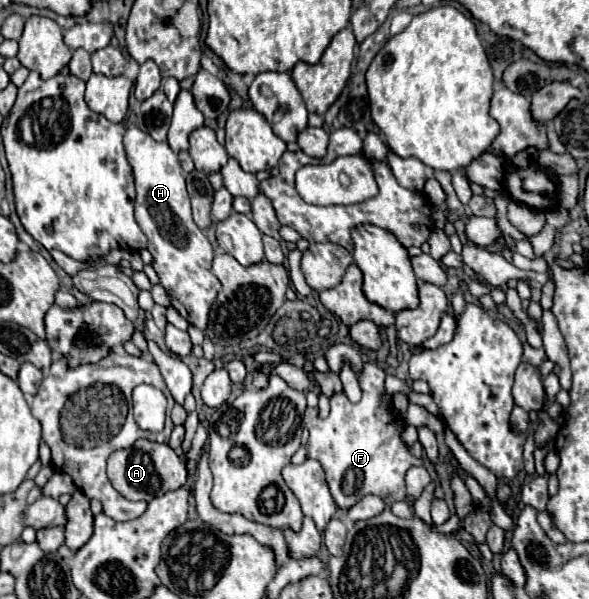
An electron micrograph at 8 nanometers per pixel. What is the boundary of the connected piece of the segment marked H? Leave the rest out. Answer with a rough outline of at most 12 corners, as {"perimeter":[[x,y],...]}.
{"perimeter":[[137,126],[135,218],[171,306],[205,330],[221,290],[177,154]]}

